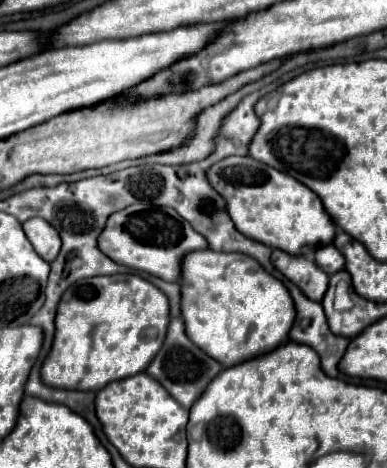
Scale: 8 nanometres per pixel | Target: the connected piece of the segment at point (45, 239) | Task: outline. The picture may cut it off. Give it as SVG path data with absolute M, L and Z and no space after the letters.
M33 217L29 221L23 223L23 229L27 233L27 239L31 241L31 245L35 247L35 251L47 261L55 261L59 251L61 251L61 237L57 233L57 229L53 229L47 221Z

